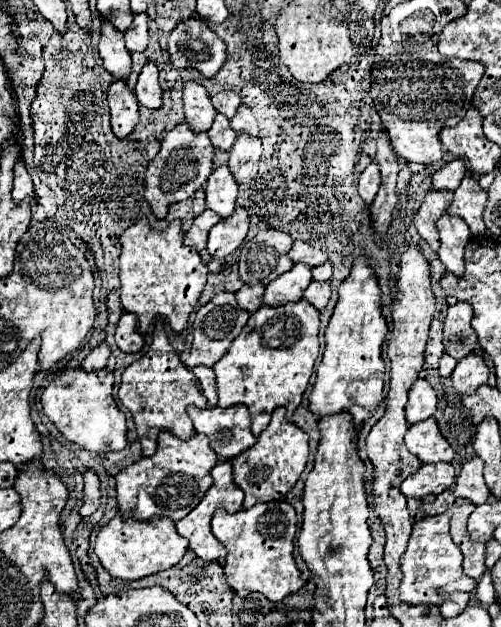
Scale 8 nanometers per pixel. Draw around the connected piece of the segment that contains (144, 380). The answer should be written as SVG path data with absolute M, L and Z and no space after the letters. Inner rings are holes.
M157 329L153 333L153 343L149 351L123 371L117 395L133 415L145 457L151 457L155 453L157 433L161 429L175 433L179 439L189 439L193 435L193 423L185 413L187 405L207 407L207 399L201 391L199 381L195 379L191 369L181 363L179 353L171 347L163 329Z

